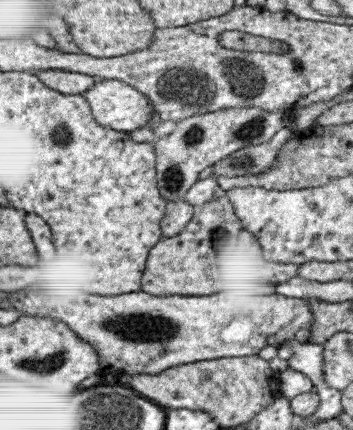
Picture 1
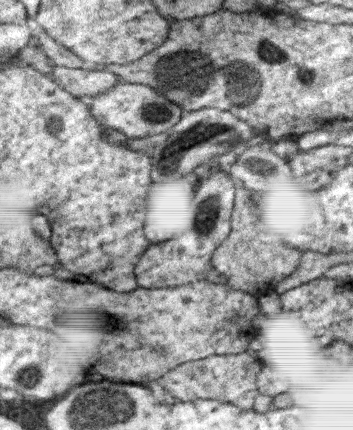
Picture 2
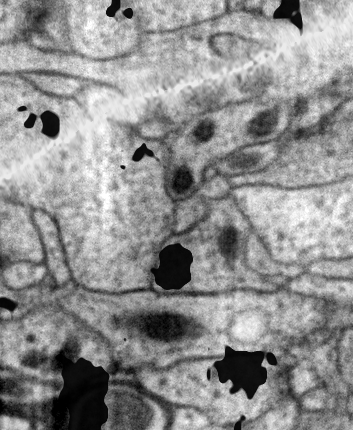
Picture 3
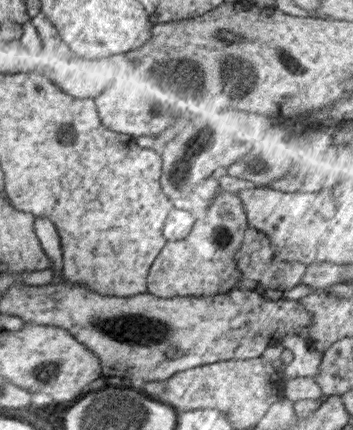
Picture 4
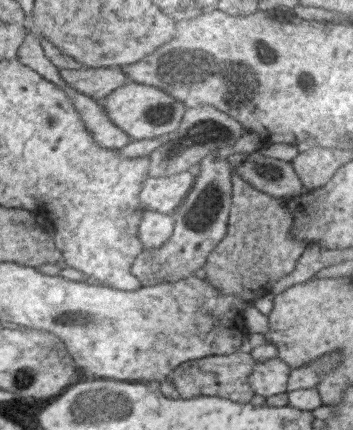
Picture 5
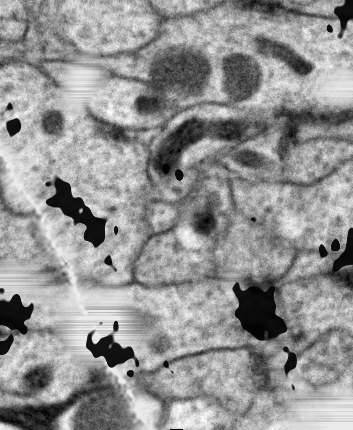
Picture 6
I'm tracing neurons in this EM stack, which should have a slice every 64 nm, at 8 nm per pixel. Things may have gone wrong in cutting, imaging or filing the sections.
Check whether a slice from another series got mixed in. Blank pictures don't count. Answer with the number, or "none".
none

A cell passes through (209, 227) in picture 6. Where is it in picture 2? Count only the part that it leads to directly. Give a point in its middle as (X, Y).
(204, 223)

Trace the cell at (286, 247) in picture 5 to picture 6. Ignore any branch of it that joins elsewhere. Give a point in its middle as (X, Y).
(245, 249)

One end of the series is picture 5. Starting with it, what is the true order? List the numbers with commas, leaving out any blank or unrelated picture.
5, 2, 6, 4, 1, 3

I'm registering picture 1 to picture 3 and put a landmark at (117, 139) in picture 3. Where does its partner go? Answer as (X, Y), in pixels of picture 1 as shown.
(110, 143)

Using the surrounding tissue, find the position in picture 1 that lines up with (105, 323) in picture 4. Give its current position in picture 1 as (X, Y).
(97, 320)

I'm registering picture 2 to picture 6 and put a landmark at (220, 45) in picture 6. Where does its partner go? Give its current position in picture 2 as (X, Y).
(224, 51)

